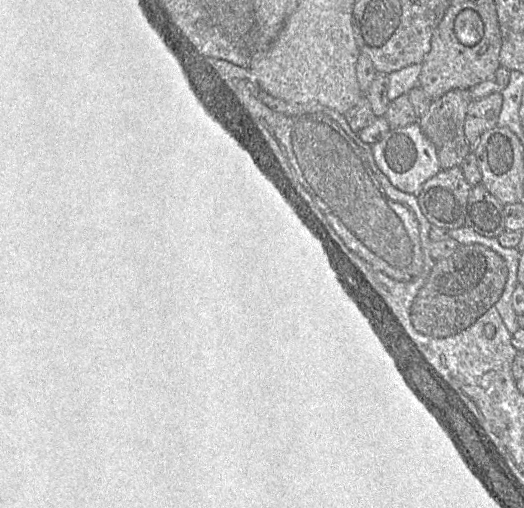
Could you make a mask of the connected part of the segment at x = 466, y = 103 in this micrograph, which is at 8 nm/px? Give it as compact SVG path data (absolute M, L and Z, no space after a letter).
M454 89L434 99L427 112L419 119L422 132L434 144L442 170L460 166L465 157L472 151L468 143L464 124L468 109L474 101L470 89Z

